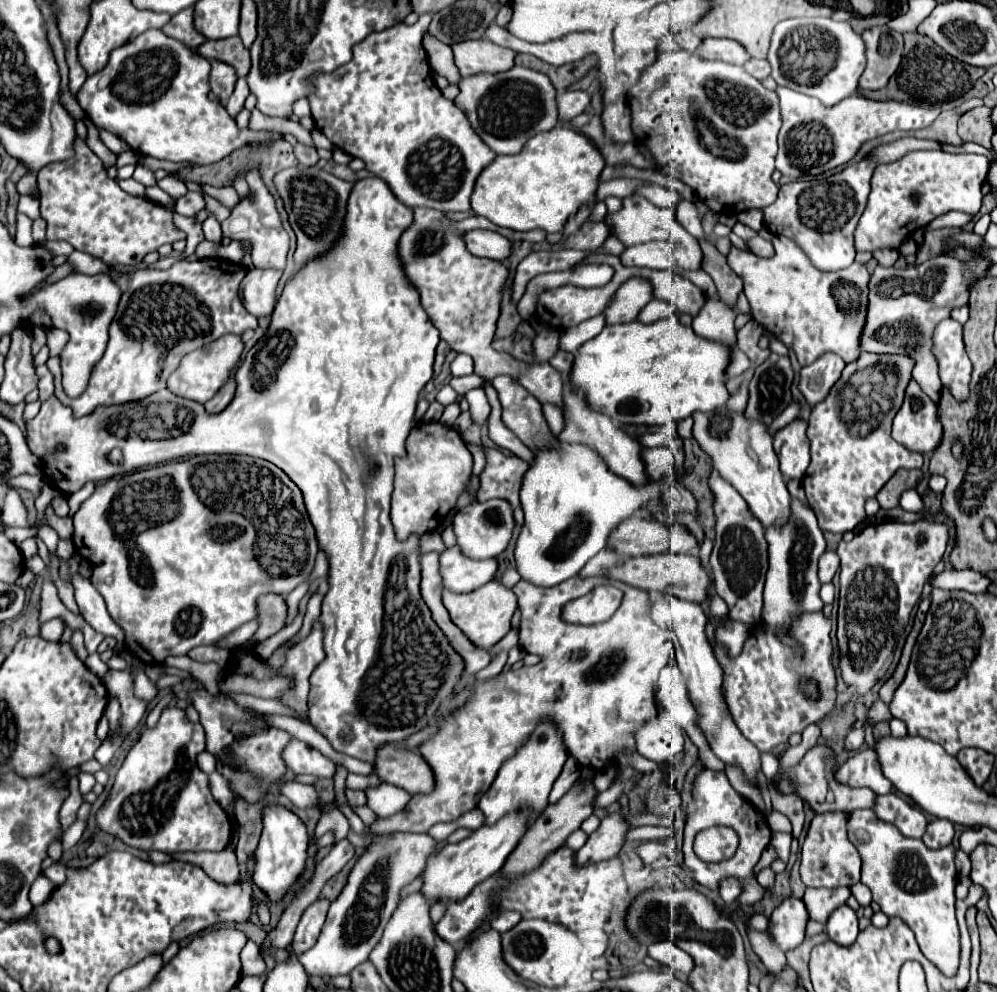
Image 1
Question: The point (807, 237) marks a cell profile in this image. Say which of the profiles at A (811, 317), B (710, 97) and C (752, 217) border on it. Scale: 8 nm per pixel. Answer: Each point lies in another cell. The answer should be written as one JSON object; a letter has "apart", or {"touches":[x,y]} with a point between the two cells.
{"A":{"touches":[808,258]},"B":{"touches":[774,200]},"C":{"touches":[763,217]}}

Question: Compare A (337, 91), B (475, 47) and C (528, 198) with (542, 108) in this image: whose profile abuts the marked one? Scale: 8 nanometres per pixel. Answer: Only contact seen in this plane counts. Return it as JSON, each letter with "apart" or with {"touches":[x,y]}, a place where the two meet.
{"A":{"touches":[474,129]},"B":{"touches":[488,73]},"C":{"touches":[527,141]}}

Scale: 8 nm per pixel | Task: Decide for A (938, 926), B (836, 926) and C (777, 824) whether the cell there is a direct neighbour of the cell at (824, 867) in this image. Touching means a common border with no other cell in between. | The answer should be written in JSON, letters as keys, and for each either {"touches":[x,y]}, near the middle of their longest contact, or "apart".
{"A":{"touches":[854,846]},"B":"apart","C":"apart"}

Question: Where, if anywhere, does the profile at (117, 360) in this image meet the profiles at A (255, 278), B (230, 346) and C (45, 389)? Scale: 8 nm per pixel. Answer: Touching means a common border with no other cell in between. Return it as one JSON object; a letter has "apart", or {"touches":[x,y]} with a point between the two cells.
{"A":{"touches":[241,297]},"B":{"touches":[198,348]},"C":{"touches":[53,377]}}

